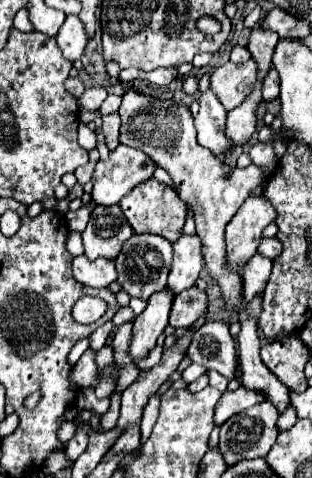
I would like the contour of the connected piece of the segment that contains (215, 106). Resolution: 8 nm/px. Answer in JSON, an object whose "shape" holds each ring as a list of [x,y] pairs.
{"shape":[[[210,88],[200,94],[198,102],[200,102],[200,110],[194,116],[194,126],[198,130],[198,142],[200,146],[206,146],[210,152],[220,156],[230,146],[230,140],[226,140],[224,136],[226,110]]]}

